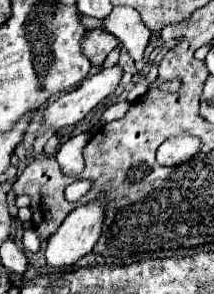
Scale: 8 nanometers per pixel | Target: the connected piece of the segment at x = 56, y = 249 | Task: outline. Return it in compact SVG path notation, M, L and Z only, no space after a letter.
M94 200L70 212L56 234L48 238L44 252L46 264L50 268L62 270L84 258L100 238L102 220L104 206L100 204L100 200Z

